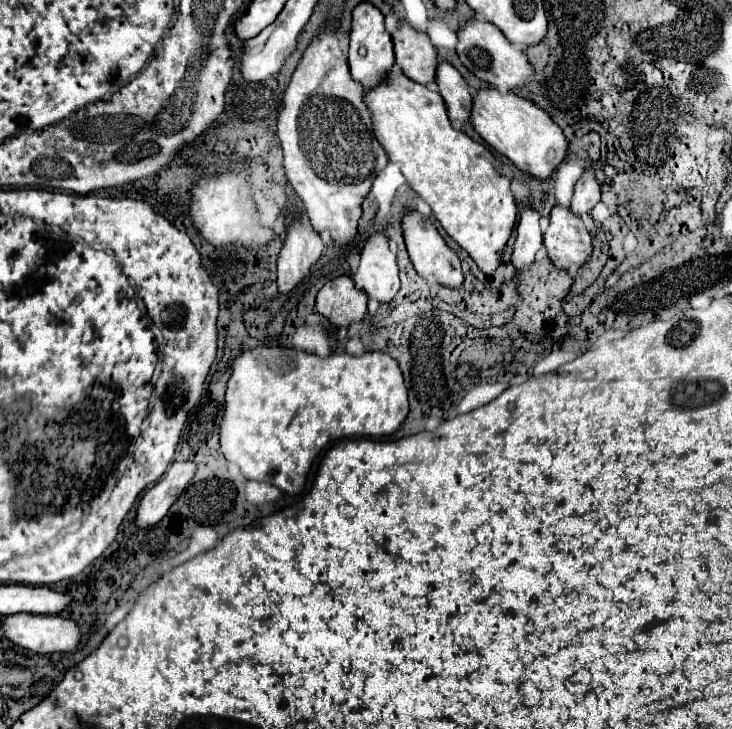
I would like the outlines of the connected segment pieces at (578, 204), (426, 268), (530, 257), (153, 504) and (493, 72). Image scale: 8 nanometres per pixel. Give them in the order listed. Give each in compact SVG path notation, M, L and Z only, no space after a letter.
M585 170L583 176L579 178L579 182L575 184L571 212L577 216L589 214L599 200L601 200L601 192L599 192L599 184L595 180L595 174L593 174L593 170Z
M407 212L403 216L403 232L405 232L405 244L407 244L407 252L411 256L411 262L417 270L417 274L421 278L429 278L433 276L441 286L445 288L461 288L463 284L463 272L461 272L461 262L457 258L457 254L445 244L443 236L437 232L437 228L427 222L419 212Z
M527 206L519 218L515 250L511 254L511 264L515 266L515 270L521 272L523 268L531 266L541 246L543 246L543 236L539 228L539 214L531 206Z
M175 460L163 478L145 492L139 510L137 510L137 526L153 526L165 518L169 508L175 504L175 500L181 496L181 492L187 488L195 474L197 464L191 460Z
M471 20L465 28L457 34L457 54L461 62L483 82L489 82L493 88L499 90L515 90L521 86L527 86L533 80L533 66L529 66L529 60L525 58L525 52L517 46L513 46L505 34L483 20Z

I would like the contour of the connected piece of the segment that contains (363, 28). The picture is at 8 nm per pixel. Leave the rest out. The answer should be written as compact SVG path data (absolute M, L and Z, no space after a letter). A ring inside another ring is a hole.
M369 2L359 4L353 10L353 28L351 28L351 48L349 48L349 70L351 76L361 82L365 86L365 90L371 90L379 84L385 82L387 74L391 72L395 64L395 56L393 56L393 44L391 44L391 36L387 34L385 26L383 26L383 14ZM365 46L367 54L361 56L359 48Z

